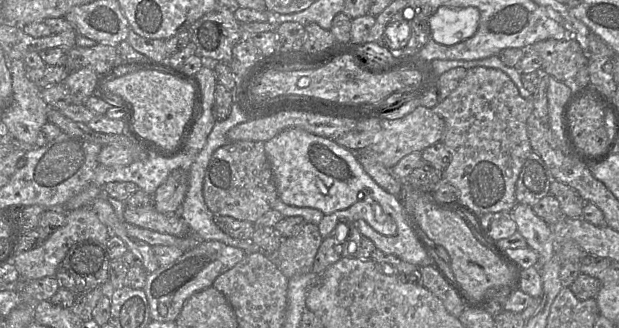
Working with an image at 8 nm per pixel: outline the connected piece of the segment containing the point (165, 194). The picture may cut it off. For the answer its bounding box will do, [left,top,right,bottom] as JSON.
[152,169,188,214]

